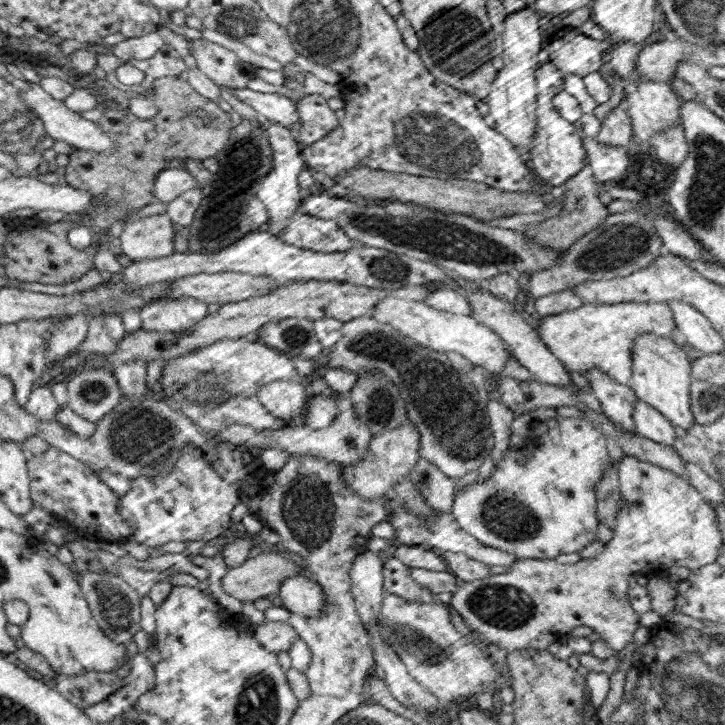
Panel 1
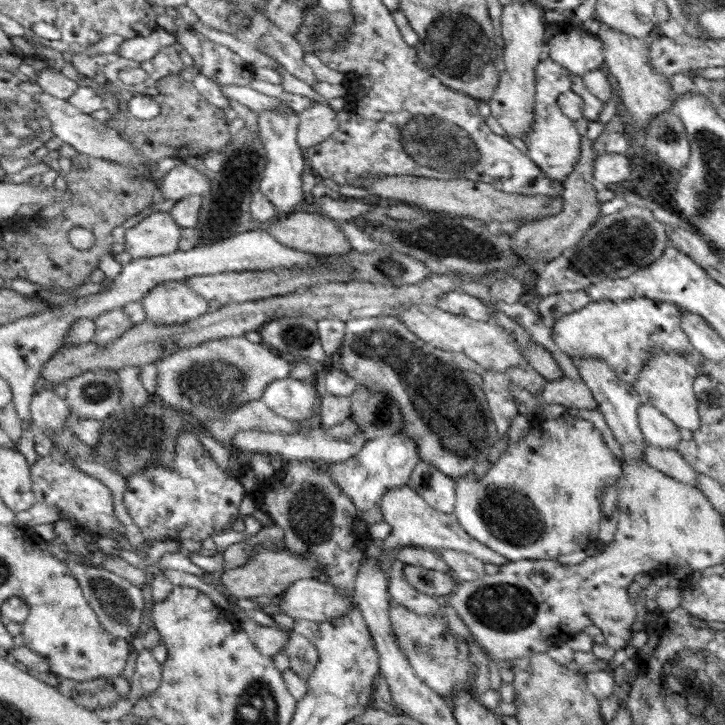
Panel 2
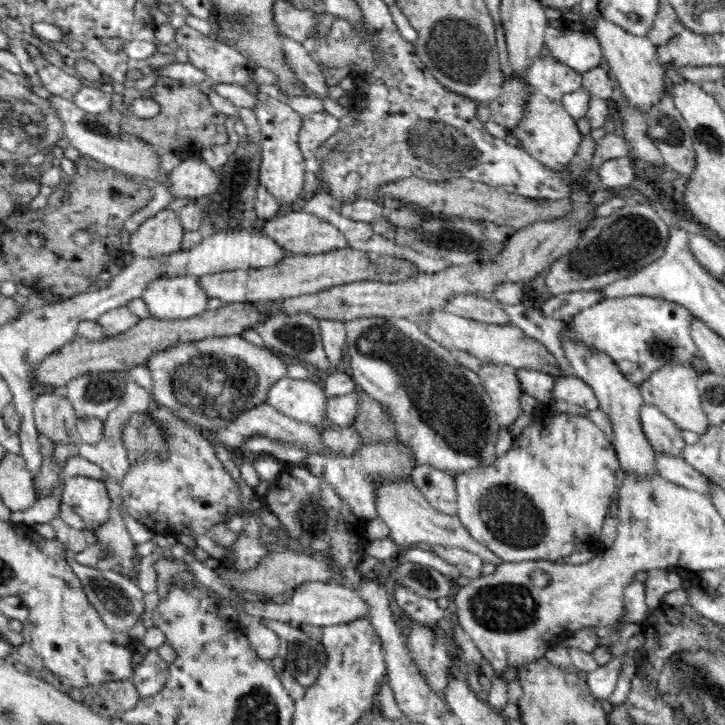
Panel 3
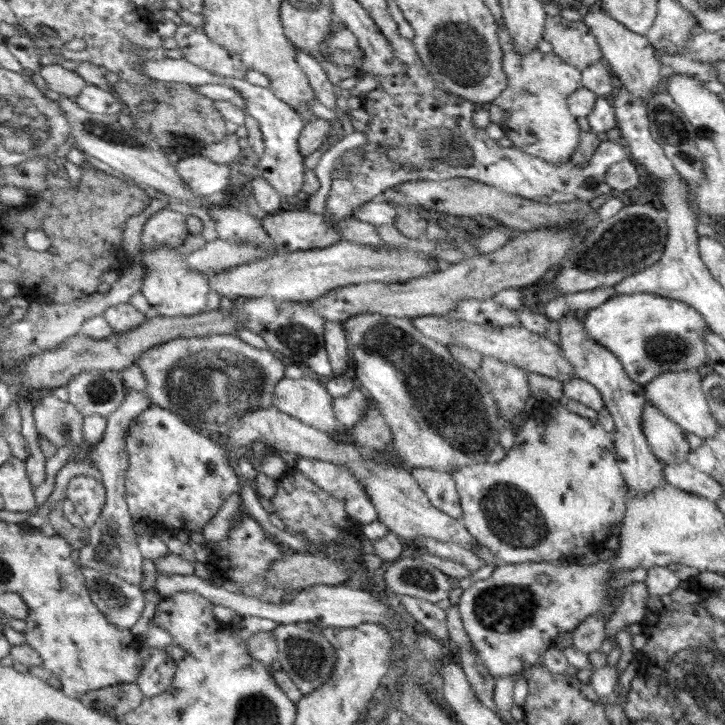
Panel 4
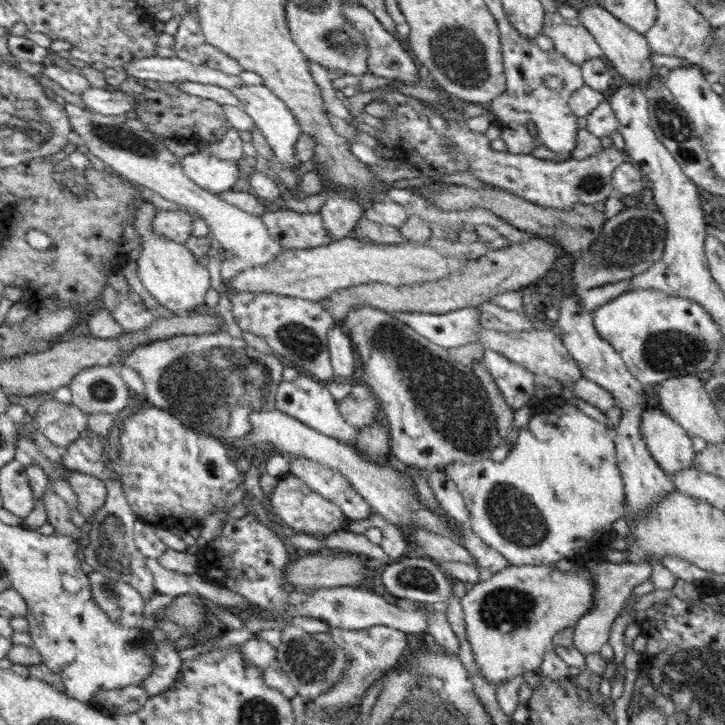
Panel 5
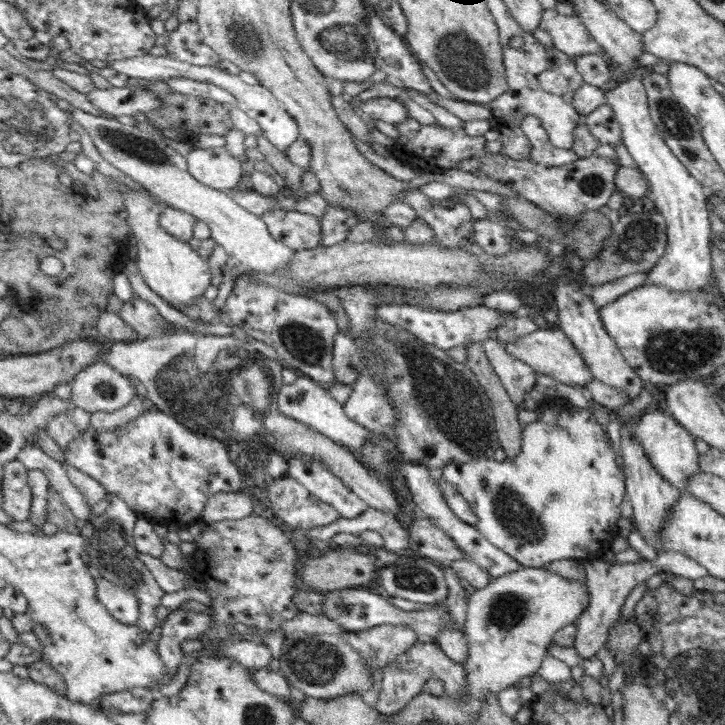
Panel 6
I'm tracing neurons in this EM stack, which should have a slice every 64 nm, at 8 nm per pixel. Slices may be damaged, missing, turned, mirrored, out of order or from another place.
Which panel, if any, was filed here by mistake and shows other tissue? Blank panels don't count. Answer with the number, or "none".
none

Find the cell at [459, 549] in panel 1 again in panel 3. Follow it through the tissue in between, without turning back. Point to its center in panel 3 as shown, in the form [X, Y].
[412, 521]

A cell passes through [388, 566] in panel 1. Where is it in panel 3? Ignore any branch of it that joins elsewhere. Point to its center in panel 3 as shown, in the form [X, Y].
[426, 611]

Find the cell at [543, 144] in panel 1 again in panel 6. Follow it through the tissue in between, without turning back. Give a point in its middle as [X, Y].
[526, 97]

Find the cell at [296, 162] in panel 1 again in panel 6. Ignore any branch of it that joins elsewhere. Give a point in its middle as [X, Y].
[282, 130]

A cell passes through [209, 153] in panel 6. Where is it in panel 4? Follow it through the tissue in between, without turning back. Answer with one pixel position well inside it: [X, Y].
[196, 171]

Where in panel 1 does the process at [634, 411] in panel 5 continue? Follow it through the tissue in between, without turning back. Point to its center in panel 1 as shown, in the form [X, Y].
[617, 401]

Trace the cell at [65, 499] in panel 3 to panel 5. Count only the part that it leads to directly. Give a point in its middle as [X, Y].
[91, 491]

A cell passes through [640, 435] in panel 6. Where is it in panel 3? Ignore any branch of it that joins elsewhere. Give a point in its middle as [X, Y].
[665, 437]

